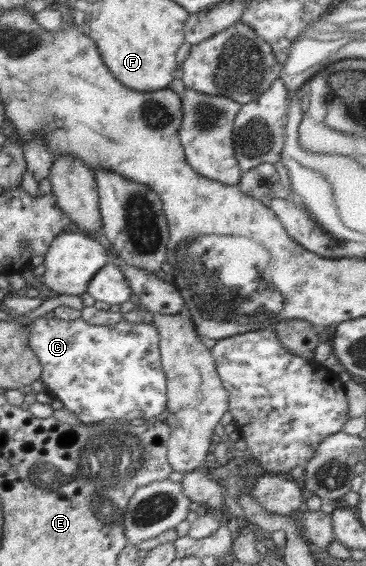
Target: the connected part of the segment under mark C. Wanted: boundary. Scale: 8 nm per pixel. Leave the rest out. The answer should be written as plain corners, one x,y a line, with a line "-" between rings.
44,317
36,318
33,324
28,325
29,328
29,339
28,345
31,350
35,353
38,361
42,366
42,373
40,379
45,384
46,391
53,396
54,399
63,402
63,409
72,412
79,421
84,424
101,423
103,421
123,421
133,420
134,418
143,418
149,421
153,421
163,410
167,408
167,397
166,397
166,376
162,369
160,359
160,337
155,330
153,324
135,324
128,322
117,322
117,324
111,326
100,326
88,324
82,319
78,320
59,320
59,318
47,319

